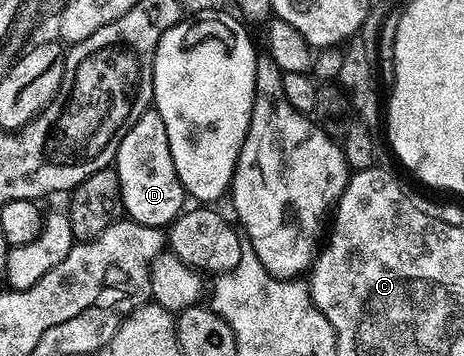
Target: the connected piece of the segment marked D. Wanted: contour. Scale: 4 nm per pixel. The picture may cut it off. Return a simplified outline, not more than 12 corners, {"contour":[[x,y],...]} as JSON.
{"contour":[[144,112],[114,167],[127,219],[163,229],[186,193],[166,122]]}

